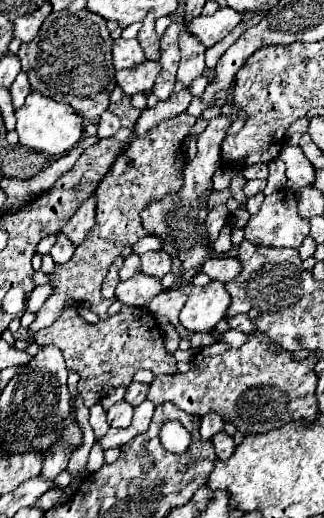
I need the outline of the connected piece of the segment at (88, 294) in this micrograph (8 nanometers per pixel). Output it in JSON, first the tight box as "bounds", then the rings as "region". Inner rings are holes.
{"bounds":[28,113,196,335],"region":[[[180,113],[176,119],[168,119],[146,135],[134,139],[124,149],[124,155],[116,159],[114,167],[108,171],[108,175],[104,175],[96,189],[96,225],[84,239],[84,243],[76,247],[68,263],[54,265],[54,273],[48,275],[48,285],[52,285],[54,291],[38,309],[34,323],[28,327],[30,335],[44,327],[50,327],[60,317],[66,301],[78,301],[88,305],[90,311],[100,317],[100,321],[108,317],[108,307],[116,299],[104,299],[100,295],[100,283],[108,273],[108,267],[122,253],[122,249],[138,243],[138,239],[148,235],[148,231],[144,231],[144,225],[140,223],[140,211],[148,207],[148,203],[160,201],[164,195],[174,195],[184,185],[182,174],[185,159],[178,149],[182,149],[182,141],[194,123],[196,117]]]}

